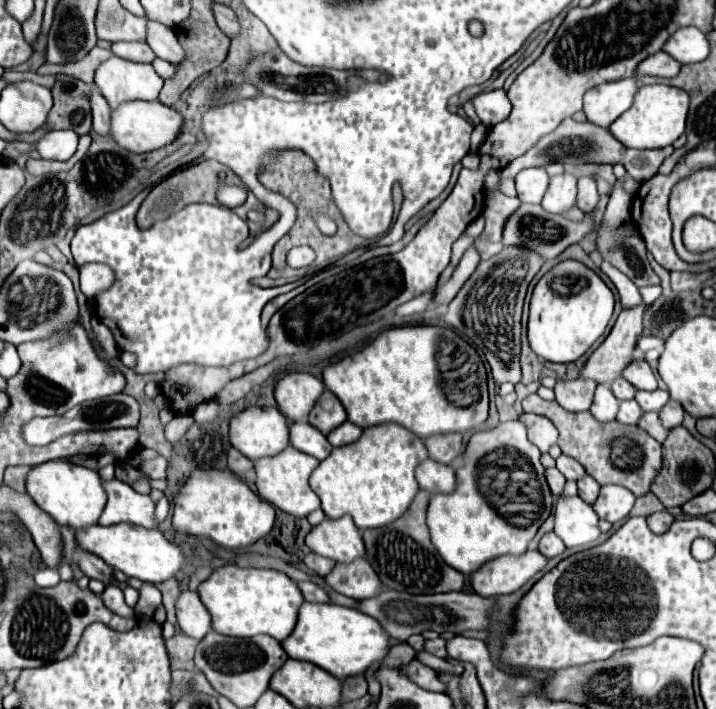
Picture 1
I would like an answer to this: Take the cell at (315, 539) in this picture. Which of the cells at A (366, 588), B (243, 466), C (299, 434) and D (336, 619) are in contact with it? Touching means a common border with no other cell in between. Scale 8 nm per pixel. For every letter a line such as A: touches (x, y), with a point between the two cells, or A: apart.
A: touches (350, 562)
B: apart
C: apart
D: apart

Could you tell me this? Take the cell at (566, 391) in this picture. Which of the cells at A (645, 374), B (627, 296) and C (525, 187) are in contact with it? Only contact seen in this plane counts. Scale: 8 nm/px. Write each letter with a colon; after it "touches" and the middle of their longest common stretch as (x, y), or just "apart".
A: apart
B: apart
C: apart

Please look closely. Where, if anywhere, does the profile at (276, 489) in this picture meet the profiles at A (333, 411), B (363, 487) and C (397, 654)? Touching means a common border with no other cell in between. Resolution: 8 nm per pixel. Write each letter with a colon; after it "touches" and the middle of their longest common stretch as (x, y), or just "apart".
A: apart
B: touches (311, 487)
C: apart

